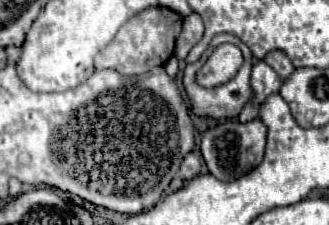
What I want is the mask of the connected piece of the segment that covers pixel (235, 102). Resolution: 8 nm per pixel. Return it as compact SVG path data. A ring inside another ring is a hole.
M216 35L216 37L212 39L210 47L206 49L206 53L204 53L196 63L186 65L186 69L184 69L184 79L182 79L182 81L184 81L184 89L186 89L186 95L188 95L188 99L190 99L190 105L194 105L194 113L196 113L198 117L210 117L210 119L216 119L216 121L220 121L220 119L236 119L238 113L240 113L240 109L252 101L250 71L252 71L252 51L250 51L238 37L234 37L234 35ZM222 43L234 43L234 45L238 45L238 47L242 49L242 53L244 53L244 65L242 65L242 69L238 71L238 75L236 75L232 81L228 81L228 83L224 83L224 85L220 85L220 87L214 87L214 89L198 87L196 81L194 81L196 71L204 65L206 55L210 55L210 53L212 53L218 45L222 45Z

